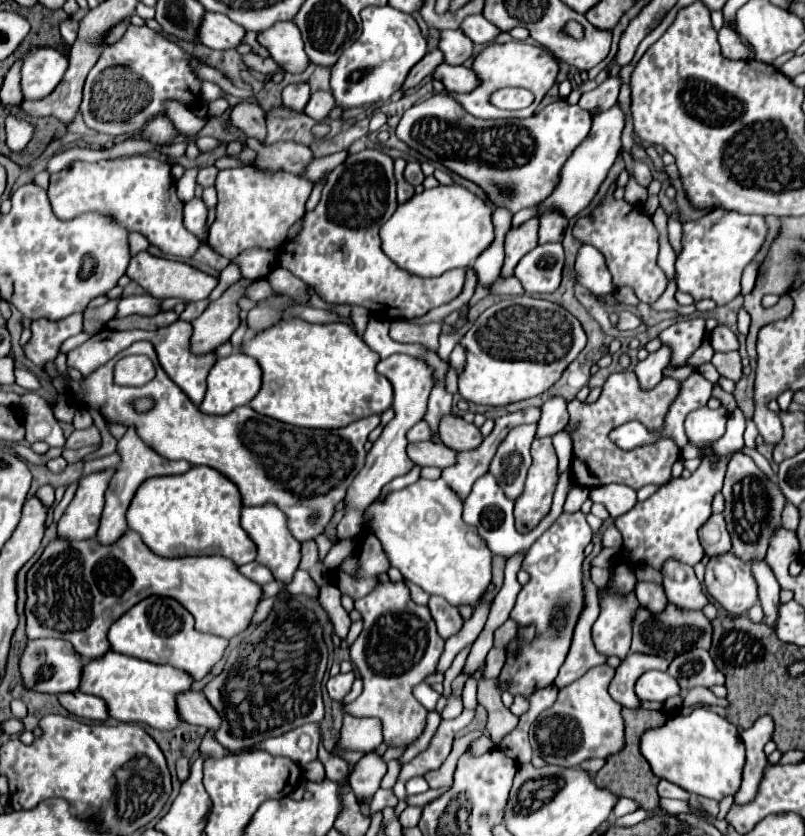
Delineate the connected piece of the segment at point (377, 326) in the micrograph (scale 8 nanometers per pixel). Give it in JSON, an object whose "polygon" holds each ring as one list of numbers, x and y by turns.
{"polygon":[[370,317,362,339,366,341,366,345,372,351,376,351,382,359,386,359,386,357,390,357,394,353,424,357,426,351,420,347,420,344,396,343,396,341,392,341,388,337,388,327,390,327,390,321,388,319,384,319,384,317]]}

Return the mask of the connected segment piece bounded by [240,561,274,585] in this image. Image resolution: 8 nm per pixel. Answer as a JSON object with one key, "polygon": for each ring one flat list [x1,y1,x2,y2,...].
{"polygon":[[256,561,240,567,240,571,246,575,246,577,252,577,252,581,258,581,260,585,266,585,270,581,274,581,274,575,270,573,270,569,266,565,260,565]]}

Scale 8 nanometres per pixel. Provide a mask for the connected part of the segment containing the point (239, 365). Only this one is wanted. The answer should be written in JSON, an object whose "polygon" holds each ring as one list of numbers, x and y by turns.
{"polygon":[[236,351,230,357,218,359,210,369,208,391,200,405,200,411,208,415,228,415,232,409,240,405,248,405,260,391,260,385,262,385,262,369,258,367,258,361,242,351]]}

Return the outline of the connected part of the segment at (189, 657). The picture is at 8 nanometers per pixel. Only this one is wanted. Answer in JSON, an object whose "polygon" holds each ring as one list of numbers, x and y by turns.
{"polygon":[[150,595,124,613,108,631,108,641,116,653,144,659,150,663,172,665,190,673,196,681,204,679,224,657,228,641,194,629,194,617,174,599]]}

